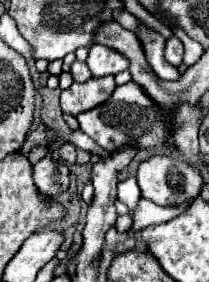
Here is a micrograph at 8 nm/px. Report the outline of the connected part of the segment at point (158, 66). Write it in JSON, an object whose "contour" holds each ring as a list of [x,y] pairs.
{"contour":[[[139,21],[139,25],[137,25],[137,29],[135,29],[135,35],[137,35],[137,39],[141,41],[145,59],[147,59],[147,63],[151,65],[151,69],[155,71],[155,75],[161,77],[161,79],[167,79],[167,81],[179,79],[181,73],[179,73],[175,67],[171,67],[171,65],[165,61],[165,57],[163,57],[165,41],[167,41],[167,39],[165,39],[161,33],[157,33],[155,29],[151,29],[151,27],[147,27],[145,23],[141,23],[141,21]]]}

